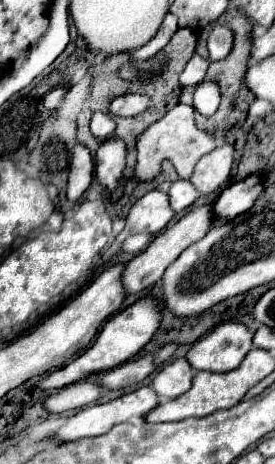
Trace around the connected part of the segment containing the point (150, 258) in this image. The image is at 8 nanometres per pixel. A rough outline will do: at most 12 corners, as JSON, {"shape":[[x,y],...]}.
{"shape":[[213,202],[191,208],[129,260],[127,294],[161,280],[215,224]]}

